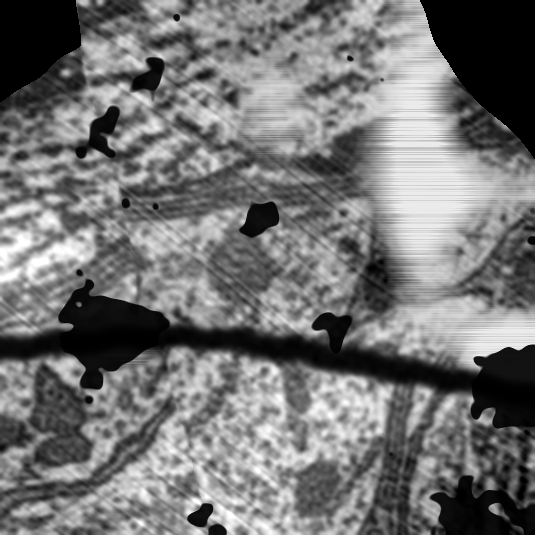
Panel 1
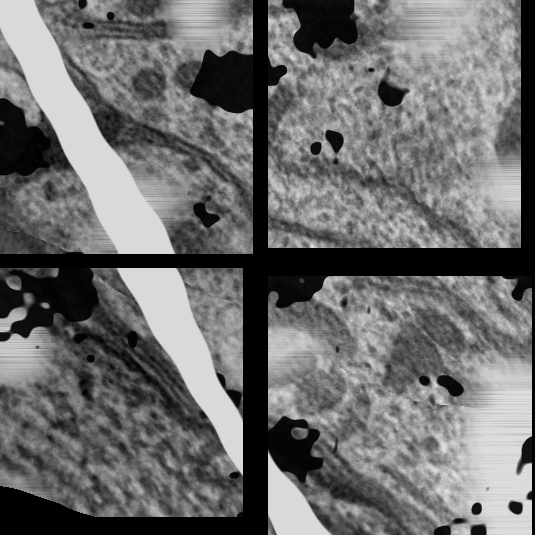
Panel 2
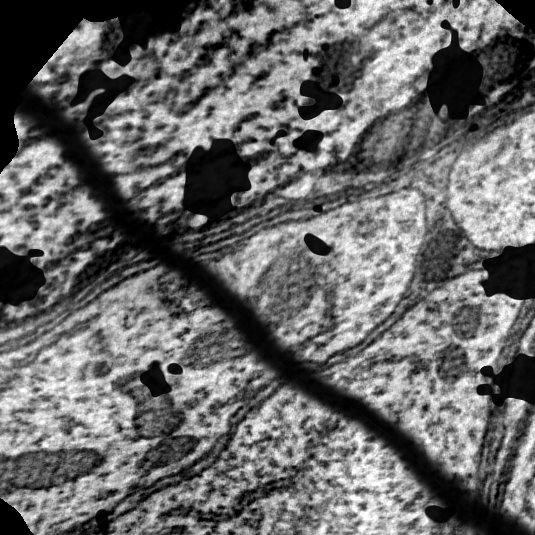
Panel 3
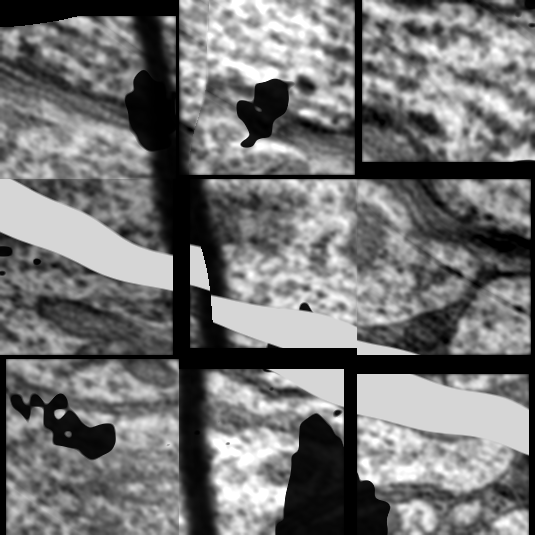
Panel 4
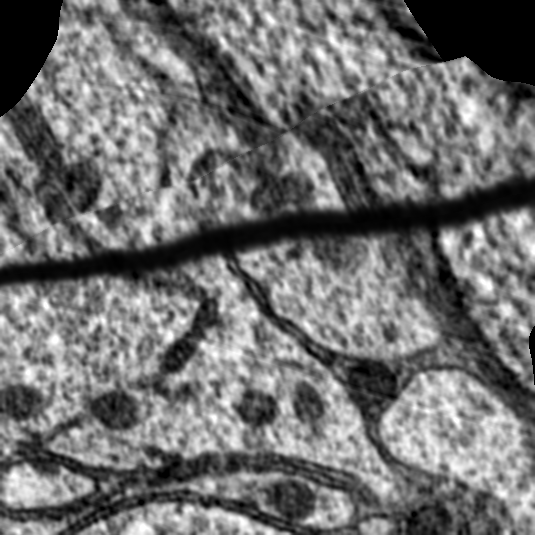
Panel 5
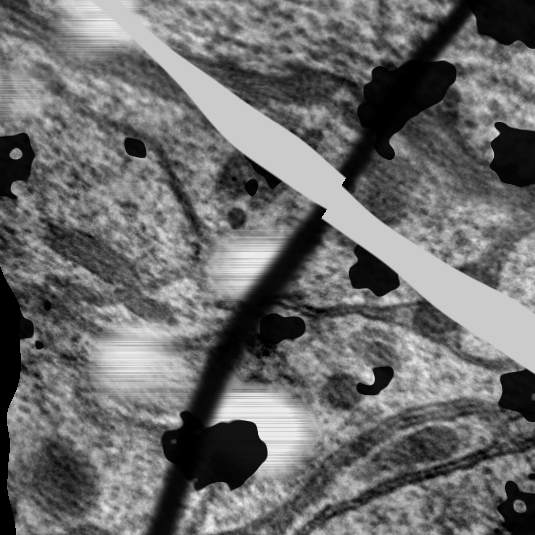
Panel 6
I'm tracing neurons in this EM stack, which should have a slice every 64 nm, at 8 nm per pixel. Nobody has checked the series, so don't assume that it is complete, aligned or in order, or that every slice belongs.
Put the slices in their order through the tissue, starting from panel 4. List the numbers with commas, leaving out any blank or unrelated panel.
4, 6, 5, 1, 2, 3

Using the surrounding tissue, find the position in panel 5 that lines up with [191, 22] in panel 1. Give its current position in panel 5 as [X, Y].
[525, 161]

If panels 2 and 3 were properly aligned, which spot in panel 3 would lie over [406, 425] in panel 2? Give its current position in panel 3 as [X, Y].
[130, 352]

